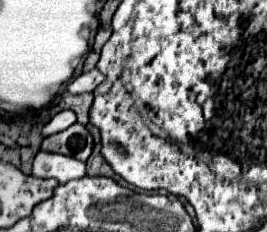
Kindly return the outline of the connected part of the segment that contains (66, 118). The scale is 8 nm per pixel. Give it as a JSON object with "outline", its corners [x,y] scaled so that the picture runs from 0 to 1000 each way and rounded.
{"outline":[[[236,470],[236,478],[221,478],[169,547],[161,547],[161,565],[154,565],[154,582],[161,591],[184,591],[184,582],[199,582],[199,573],[221,573],[221,565],[243,565],[258,539],[273,539],[288,522],[288,504],[281,504],[281,487],[266,478],[266,470]]]}

